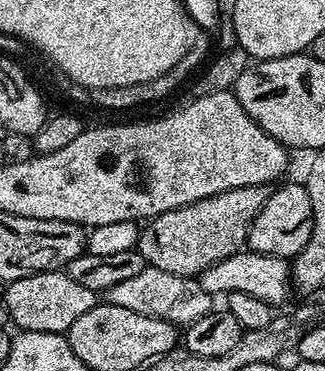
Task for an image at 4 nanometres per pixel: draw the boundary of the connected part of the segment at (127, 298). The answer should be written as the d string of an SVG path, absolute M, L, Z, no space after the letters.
M144 264L138 275L132 275L122 283L113 283L105 294L106 304L125 307L129 311L137 311L137 315L149 315L153 319L165 319L176 327L192 325L201 315L211 312L213 297L199 285L194 277L173 275L169 271L161 271L161 267Z

